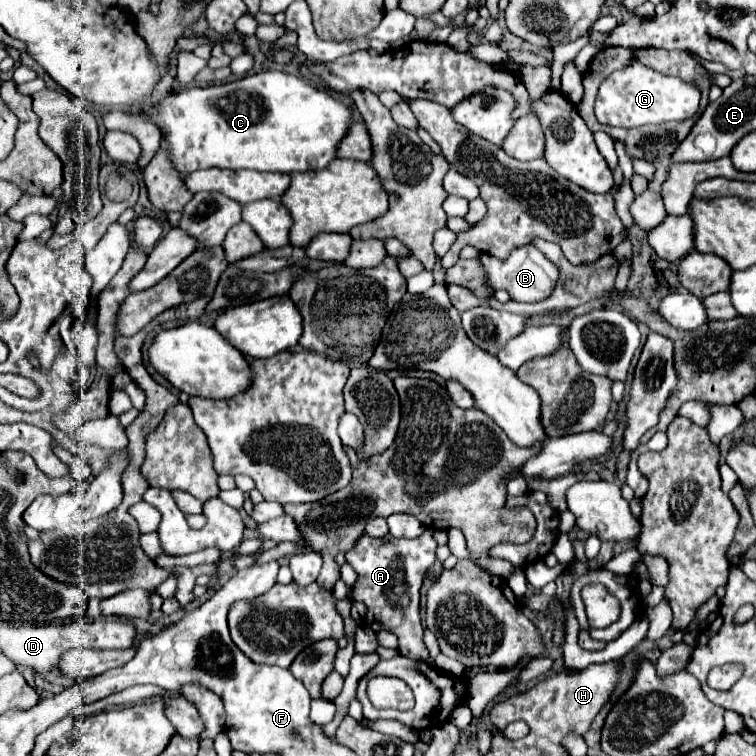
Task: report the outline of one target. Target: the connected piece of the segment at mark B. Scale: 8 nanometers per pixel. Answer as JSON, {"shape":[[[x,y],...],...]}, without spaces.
{"shape":[[[528,244],[522,248],[512,250],[508,260],[498,260],[490,254],[480,256],[486,272],[488,272],[488,282],[494,290],[506,290],[514,302],[540,302],[552,294],[558,282],[558,266],[548,260],[536,246]]]}

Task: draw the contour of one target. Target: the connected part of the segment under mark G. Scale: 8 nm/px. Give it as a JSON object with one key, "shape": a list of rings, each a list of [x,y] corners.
{"shape":[[[638,62],[613,72],[596,96],[596,118],[600,124],[636,128],[642,124],[662,124],[668,120],[686,120],[698,112],[700,90],[678,77],[666,76]]]}

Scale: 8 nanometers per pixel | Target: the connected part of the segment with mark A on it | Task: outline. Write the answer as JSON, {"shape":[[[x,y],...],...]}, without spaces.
{"shape":[[[426,530],[418,538],[372,538],[364,534],[352,550],[346,552],[346,560],[356,570],[358,580],[352,586],[352,600],[362,602],[380,628],[390,630],[400,640],[400,652],[412,660],[426,660],[428,648],[422,642],[420,622],[420,588],[428,568],[436,562],[436,542],[432,530]]]}

